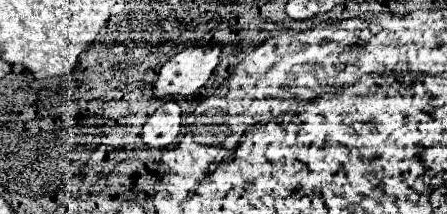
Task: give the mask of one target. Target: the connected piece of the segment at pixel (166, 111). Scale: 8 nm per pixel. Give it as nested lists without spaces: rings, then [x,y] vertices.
[[[165,99],[161,107],[147,119],[143,125],[143,143],[147,147],[163,149],[165,145],[171,145],[181,129],[181,107],[173,99]]]

